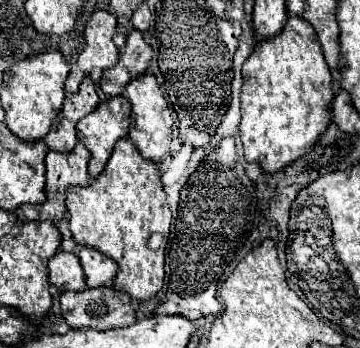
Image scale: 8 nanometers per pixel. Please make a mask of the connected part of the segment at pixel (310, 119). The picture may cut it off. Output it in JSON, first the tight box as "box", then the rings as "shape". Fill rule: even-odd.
{"box":[240,16,332,172],"shape":[[[290,16],[282,32],[272,38],[260,40],[242,66],[242,118],[240,118],[240,142],[246,162],[260,164],[266,172],[278,172],[282,166],[300,158],[314,142],[326,132],[330,124],[330,98],[332,98],[332,74],[322,58],[322,48],[314,28],[300,16]]]}

